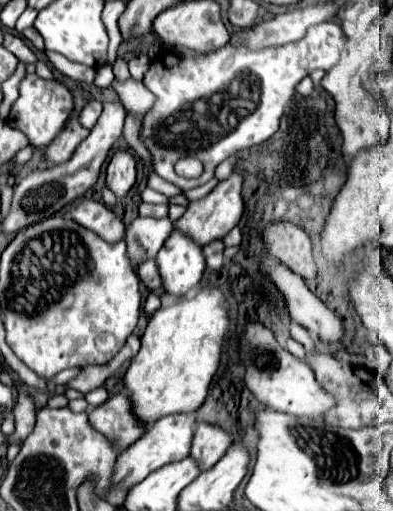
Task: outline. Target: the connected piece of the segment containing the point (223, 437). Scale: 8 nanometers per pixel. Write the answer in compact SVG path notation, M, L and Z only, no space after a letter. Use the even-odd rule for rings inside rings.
M199 423L197 425L197 435L193 435L193 447L191 455L201 463L201 469L213 467L229 449L233 443L233 435L213 423Z

